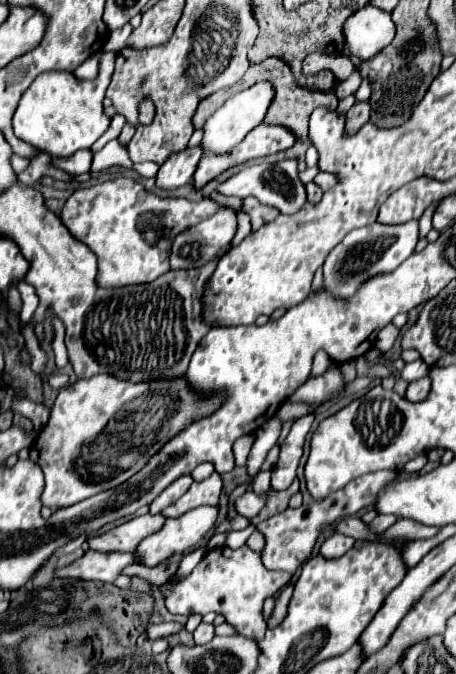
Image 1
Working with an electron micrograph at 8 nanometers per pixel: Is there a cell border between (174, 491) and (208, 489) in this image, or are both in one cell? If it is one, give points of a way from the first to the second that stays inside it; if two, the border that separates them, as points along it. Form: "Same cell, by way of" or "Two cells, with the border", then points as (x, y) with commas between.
Two cells, with the border (161, 513), (165, 508), (172, 506), (179, 500), (194, 482)

